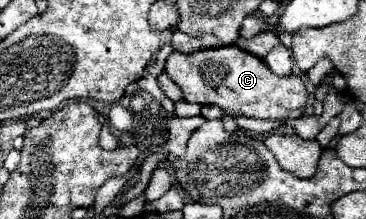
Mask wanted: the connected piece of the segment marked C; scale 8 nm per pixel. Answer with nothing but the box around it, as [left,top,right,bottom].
[164,46,308,120]

